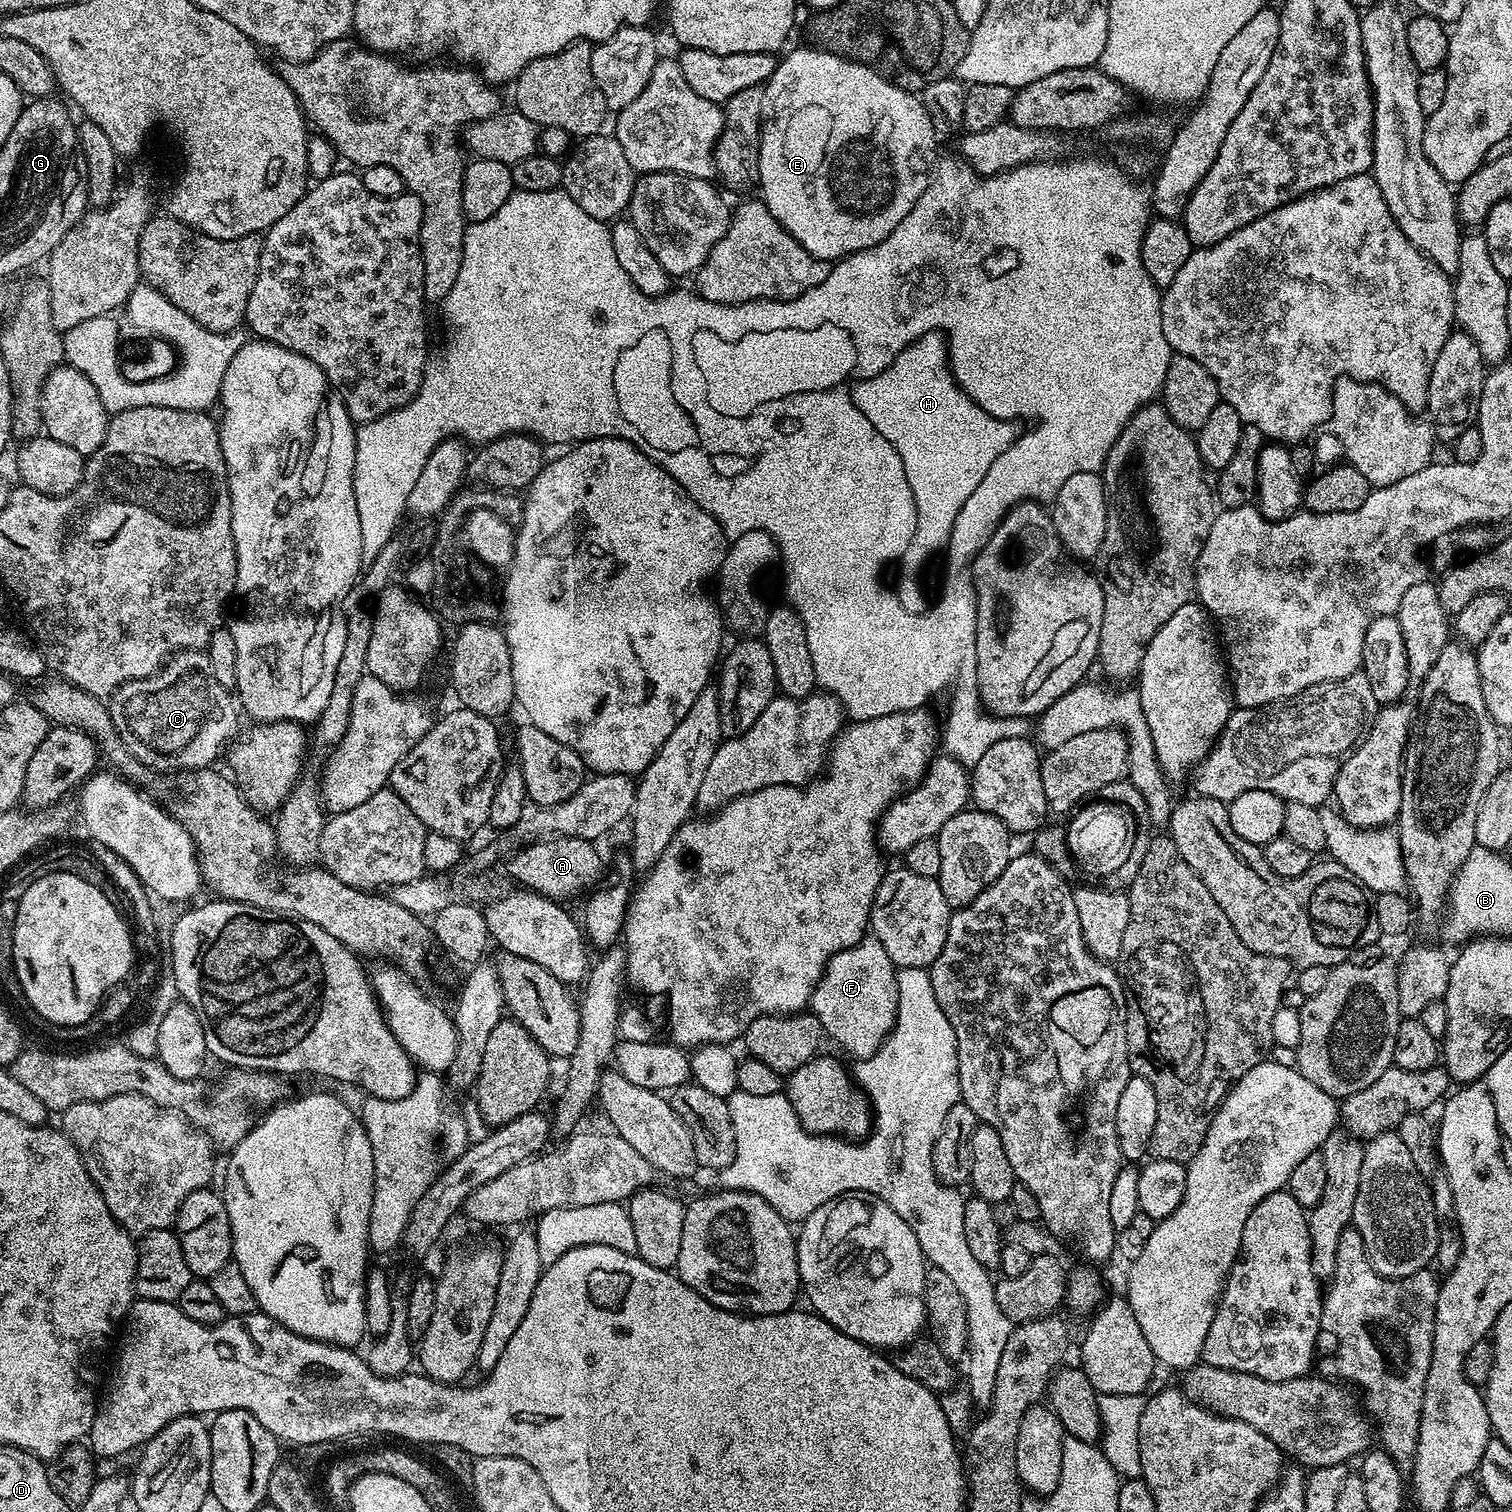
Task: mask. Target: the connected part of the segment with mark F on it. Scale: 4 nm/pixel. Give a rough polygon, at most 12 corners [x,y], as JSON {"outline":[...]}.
{"outline":[[866,934],[832,956],[810,1011],[855,1058],[896,1026],[896,963]]}

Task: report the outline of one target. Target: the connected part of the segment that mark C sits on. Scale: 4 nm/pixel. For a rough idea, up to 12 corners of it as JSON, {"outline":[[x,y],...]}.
{"outline":[[207,651],[169,656],[112,693],[145,769],[215,765],[237,735]]}

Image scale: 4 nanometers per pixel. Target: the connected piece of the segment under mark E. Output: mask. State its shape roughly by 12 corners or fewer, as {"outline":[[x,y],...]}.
{"outline":[[796,48],[759,195],[814,258],[873,248],[938,163],[917,93]]}

